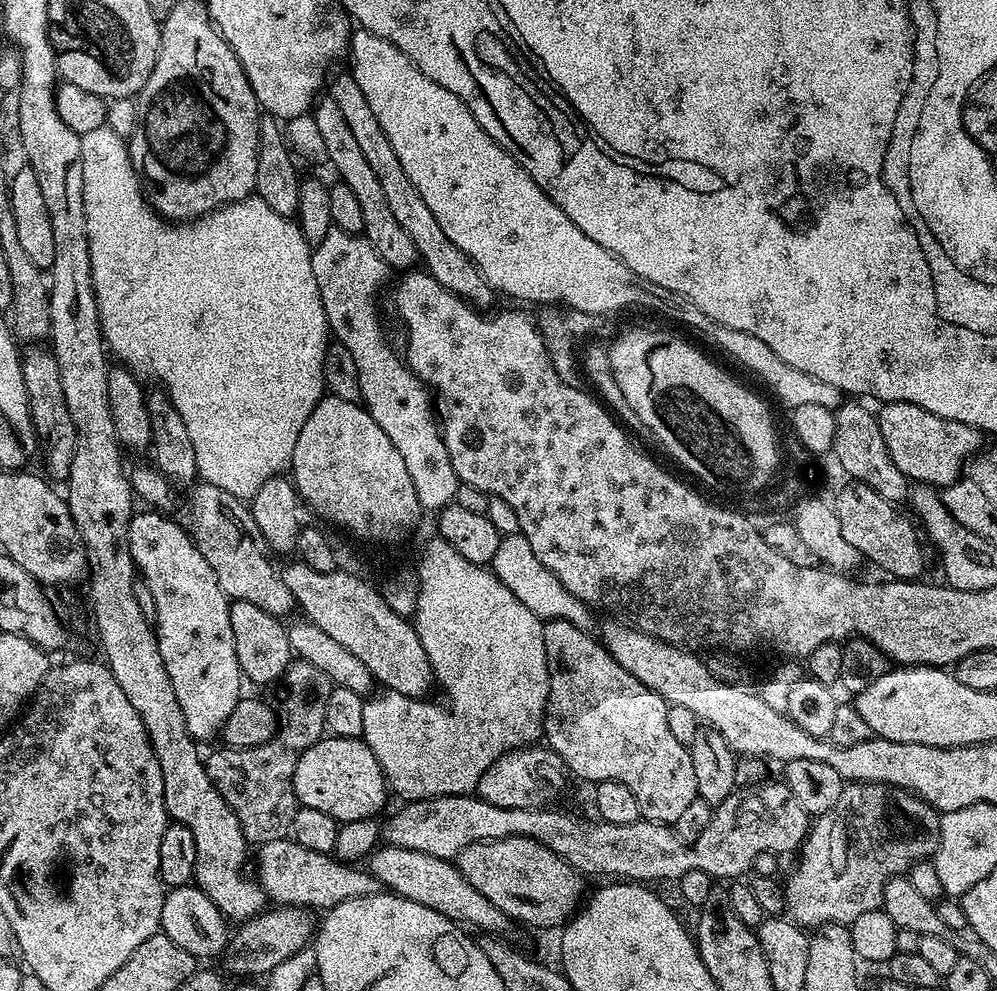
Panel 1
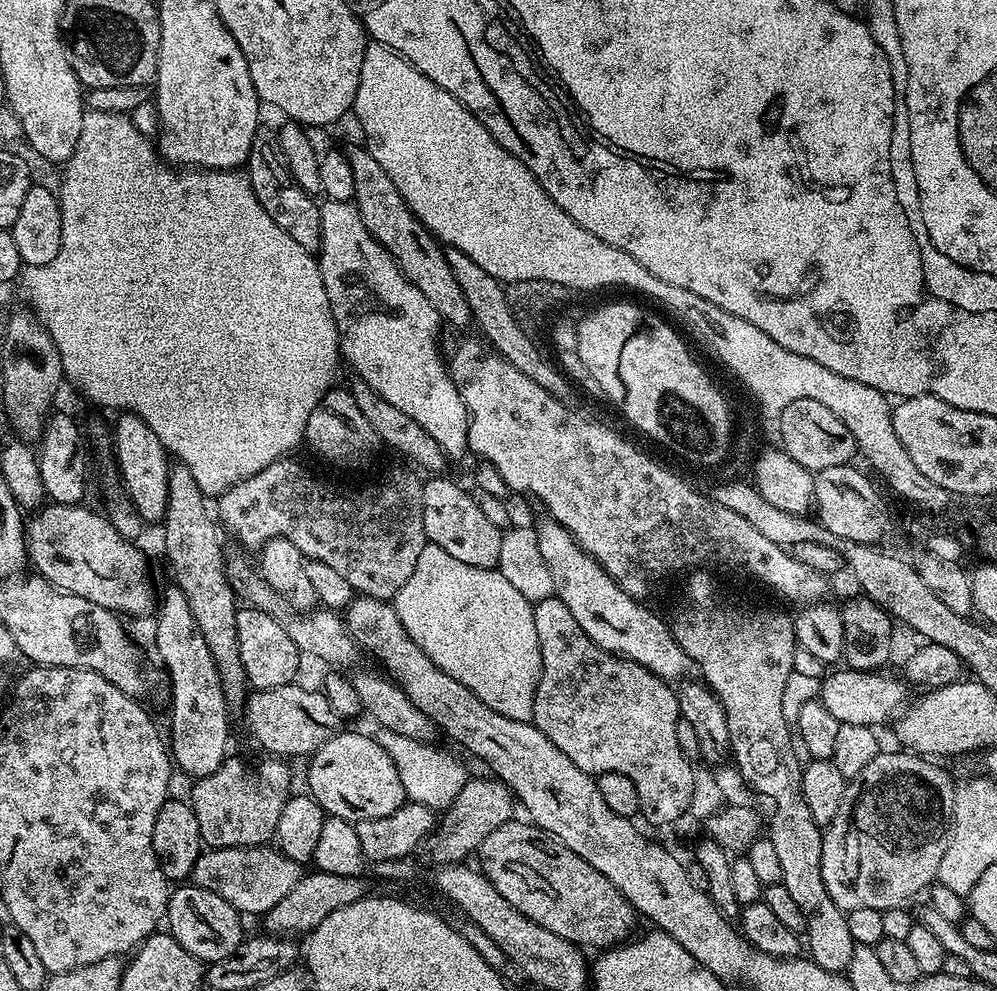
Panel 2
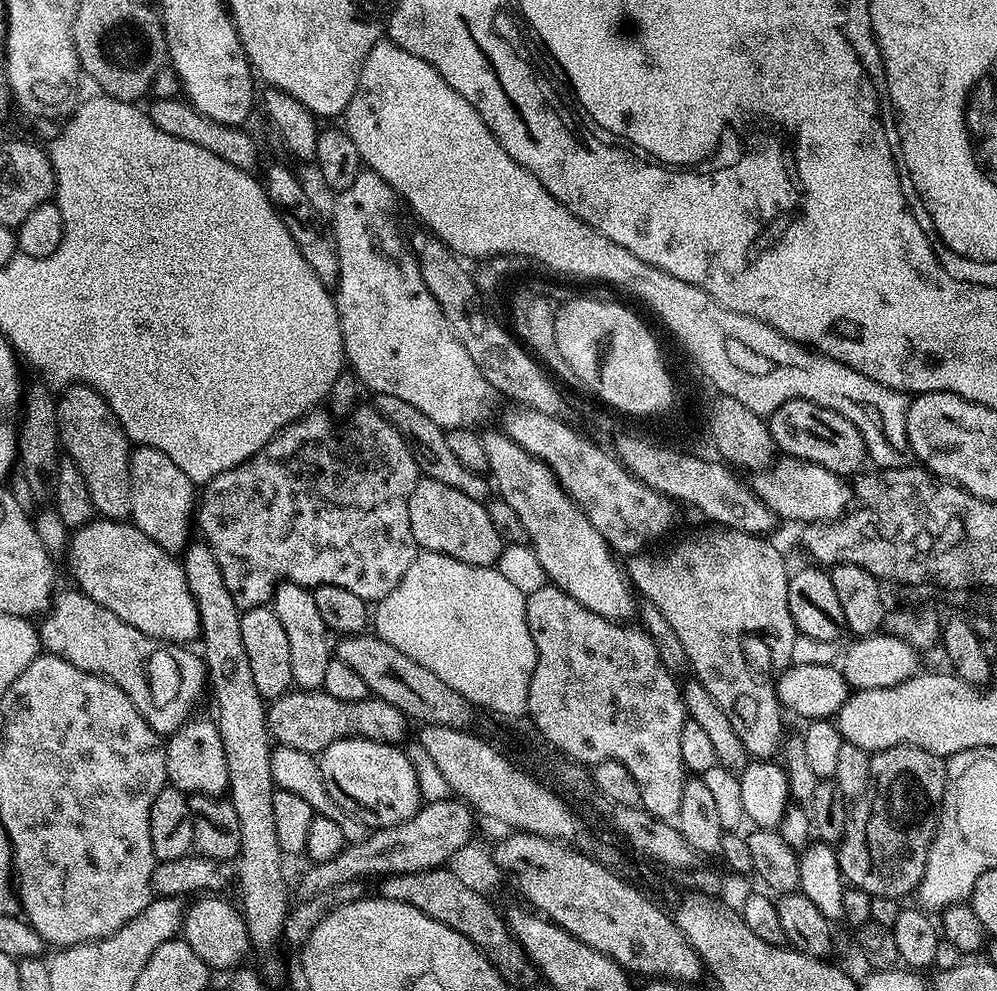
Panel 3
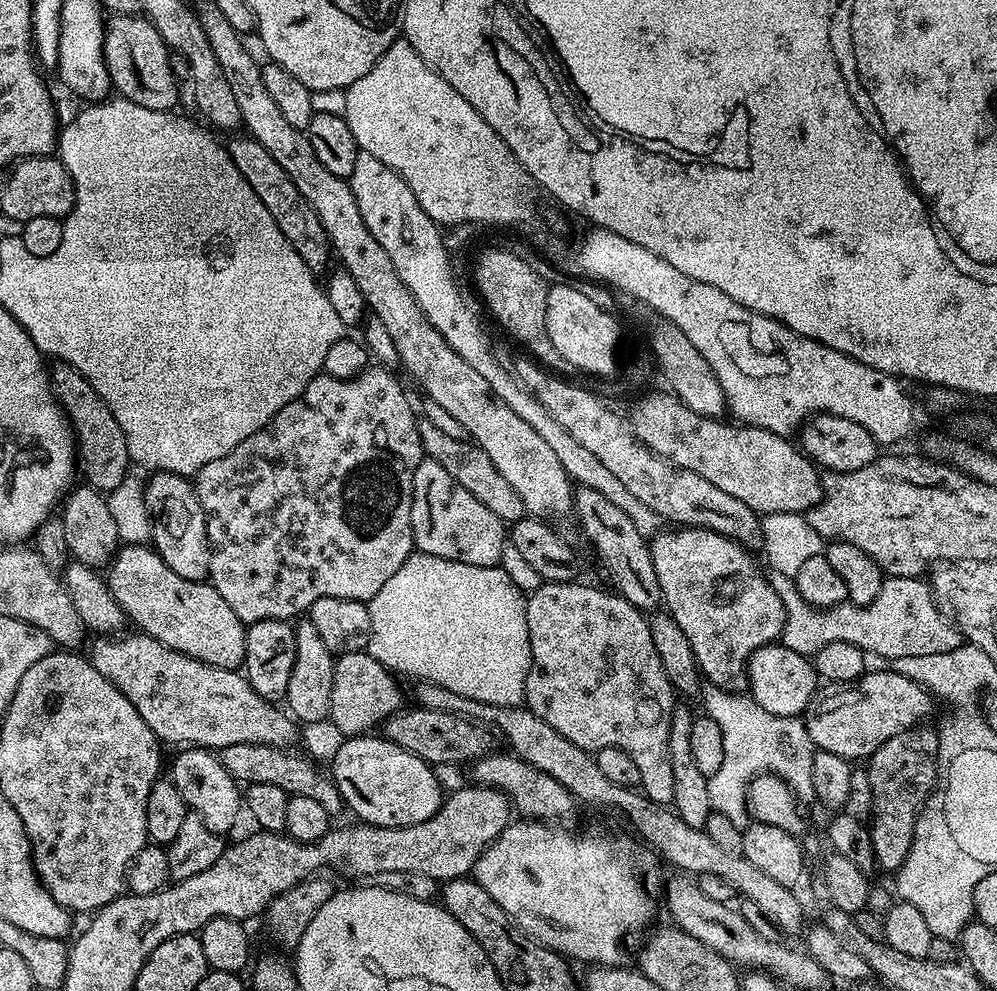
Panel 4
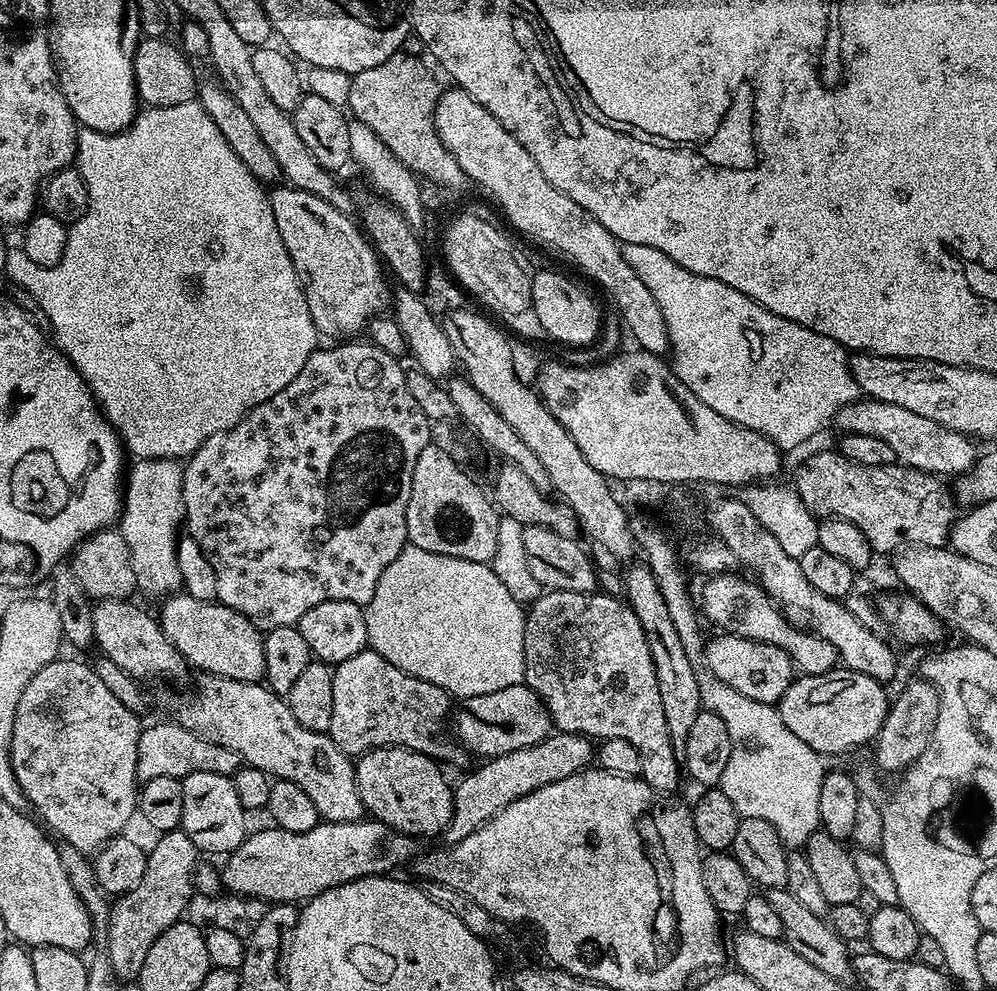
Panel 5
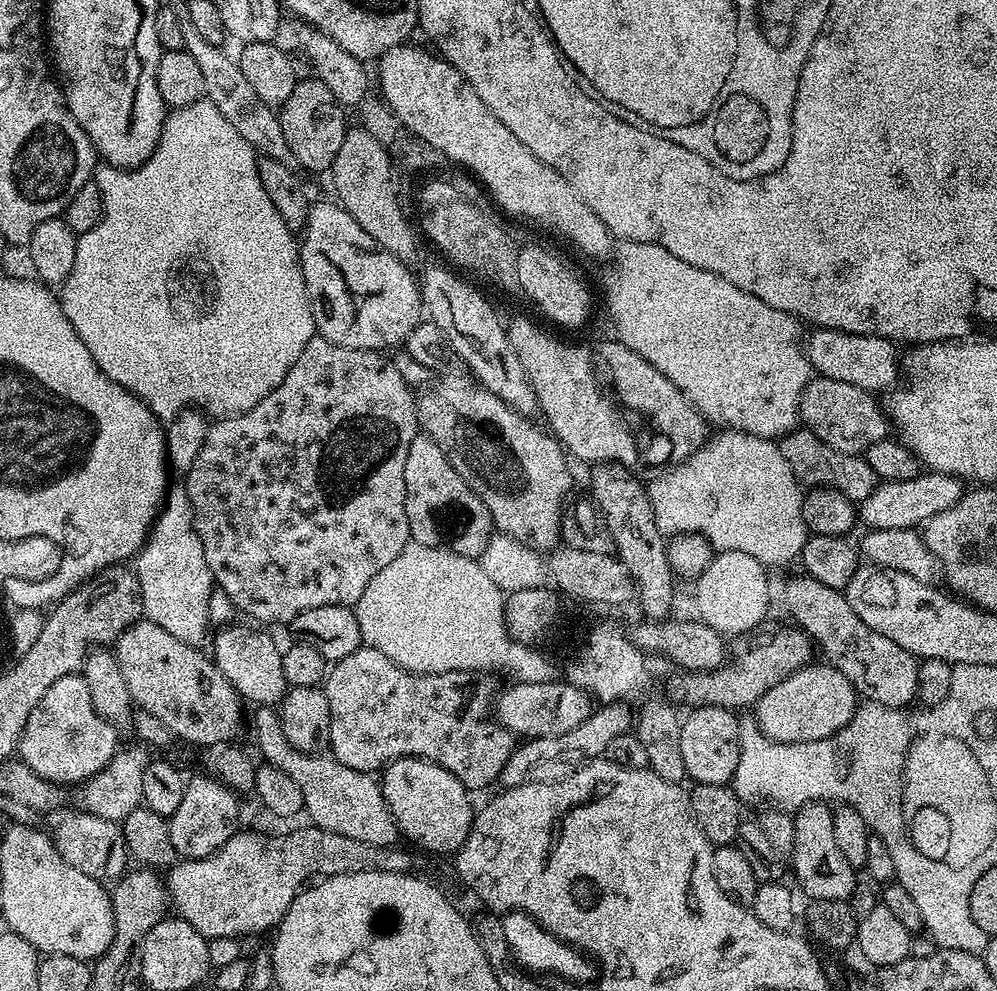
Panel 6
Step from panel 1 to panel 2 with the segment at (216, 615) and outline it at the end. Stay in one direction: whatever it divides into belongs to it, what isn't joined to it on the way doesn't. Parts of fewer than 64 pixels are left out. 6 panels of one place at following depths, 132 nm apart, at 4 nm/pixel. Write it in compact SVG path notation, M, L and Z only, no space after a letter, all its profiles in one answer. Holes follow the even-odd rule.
M169 586L163 589L162 595L158 600L158 613L160 617L156 620L156 652L160 655L159 663L163 665L168 674L170 683L170 709L172 708L172 740L170 736L170 755L174 761L175 767L180 768L186 775L191 778L199 778L206 774L214 774L214 770L218 770L218 766L222 766L222 762L229 755L228 752L228 712L230 706L226 702L226 698L222 694L222 682L218 678L218 666L214 662L214 654L210 654L210 646L206 646L206 638L202 636L202 630L198 628L198 622L194 620L194 614L190 612L190 602L186 602L186 594L182 594L182 590L175 586Z

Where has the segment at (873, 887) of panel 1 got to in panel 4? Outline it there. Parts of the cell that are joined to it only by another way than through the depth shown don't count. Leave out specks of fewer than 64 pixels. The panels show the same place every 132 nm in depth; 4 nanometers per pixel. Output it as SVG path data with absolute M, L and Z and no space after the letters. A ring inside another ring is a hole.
M934 727L907 728L902 734L890 738L867 761L866 771L872 791L870 831L876 851L876 862L889 874L895 873L912 852L912 835L920 809L937 787L936 759L940 733Z

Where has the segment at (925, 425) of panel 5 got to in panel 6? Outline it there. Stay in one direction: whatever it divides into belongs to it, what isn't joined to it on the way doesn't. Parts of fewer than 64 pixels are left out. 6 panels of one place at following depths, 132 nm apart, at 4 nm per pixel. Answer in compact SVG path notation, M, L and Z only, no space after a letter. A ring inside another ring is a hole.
M825 376L814 378L800 399L799 423L822 438L826 446L834 446L834 450L858 456L874 446L874 442L889 439L890 436L890 421L881 401L879 404L876 400L879 399L873 393L850 386L850 382L834 382Z

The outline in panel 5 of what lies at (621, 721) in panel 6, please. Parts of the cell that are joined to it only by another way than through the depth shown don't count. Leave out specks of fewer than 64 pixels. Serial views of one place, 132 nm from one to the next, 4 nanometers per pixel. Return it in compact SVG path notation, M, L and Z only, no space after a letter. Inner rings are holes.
M553 731L545 740L526 750L514 750L510 754L494 756L483 761L481 768L473 767L457 783L452 798L452 817L442 836L449 845L462 842L474 830L478 830L490 818L494 818L510 802L562 778L570 778L576 772L583 772L594 760L594 744L577 732Z

